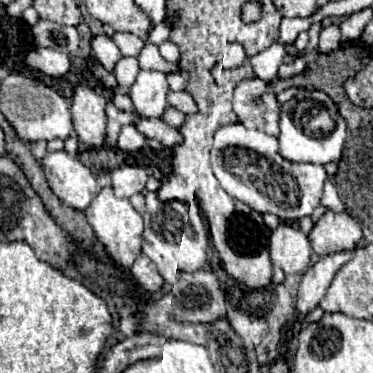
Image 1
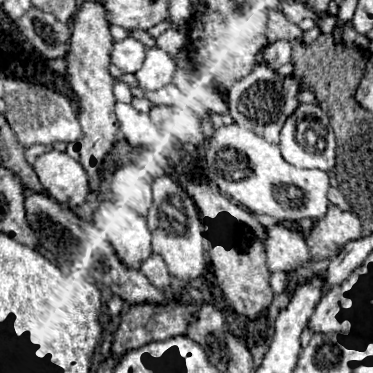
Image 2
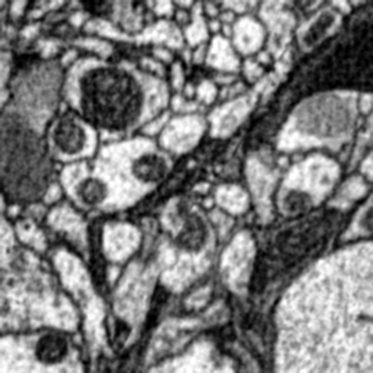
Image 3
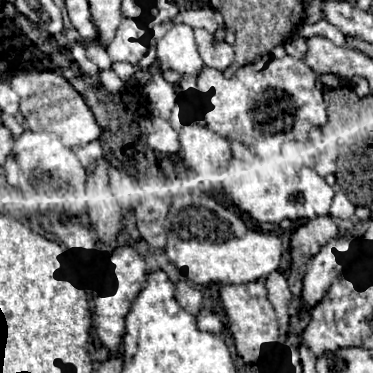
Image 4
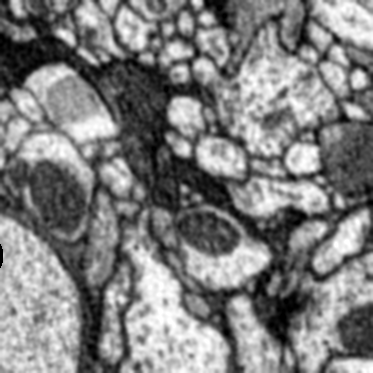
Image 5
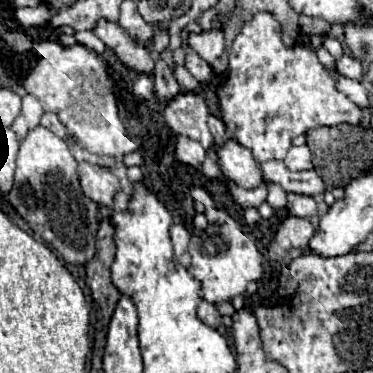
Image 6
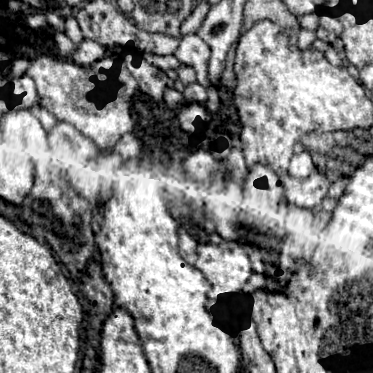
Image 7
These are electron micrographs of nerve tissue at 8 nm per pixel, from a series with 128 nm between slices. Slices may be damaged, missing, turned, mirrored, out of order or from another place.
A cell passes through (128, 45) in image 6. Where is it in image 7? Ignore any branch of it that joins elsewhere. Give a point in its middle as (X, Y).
(152, 81)

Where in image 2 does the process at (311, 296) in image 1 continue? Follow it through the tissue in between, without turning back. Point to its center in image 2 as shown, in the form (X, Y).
(353, 255)

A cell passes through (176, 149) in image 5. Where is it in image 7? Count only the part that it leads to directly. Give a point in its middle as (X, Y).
(202, 164)

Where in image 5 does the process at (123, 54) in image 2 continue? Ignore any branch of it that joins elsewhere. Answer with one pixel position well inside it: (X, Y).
(135, 34)

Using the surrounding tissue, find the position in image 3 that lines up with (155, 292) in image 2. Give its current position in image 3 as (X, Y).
(209, 306)

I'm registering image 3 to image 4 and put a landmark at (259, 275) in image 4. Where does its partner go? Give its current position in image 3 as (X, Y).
(127, 262)

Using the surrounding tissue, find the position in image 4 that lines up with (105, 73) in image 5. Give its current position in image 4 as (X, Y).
(104, 76)

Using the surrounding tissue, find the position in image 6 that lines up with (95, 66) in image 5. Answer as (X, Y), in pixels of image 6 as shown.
(91, 61)

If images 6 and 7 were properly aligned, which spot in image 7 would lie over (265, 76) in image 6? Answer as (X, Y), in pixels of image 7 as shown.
(268, 79)

